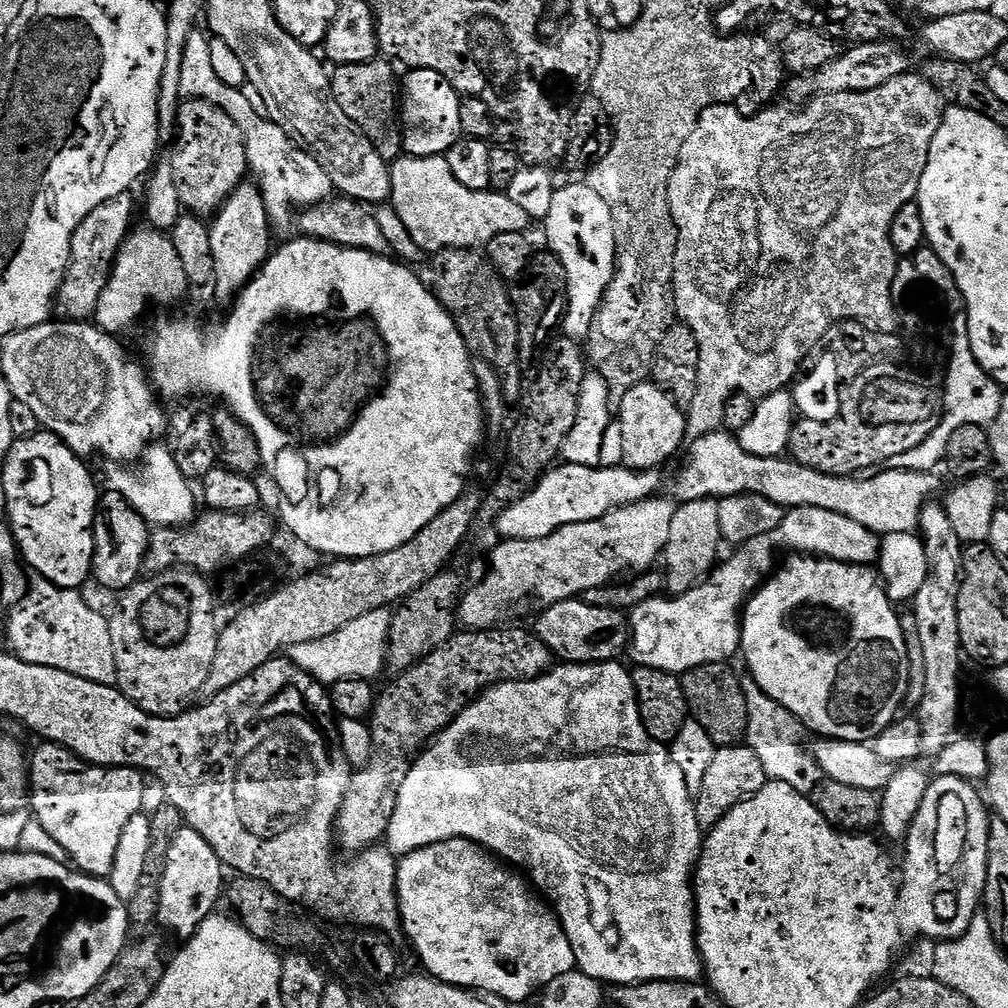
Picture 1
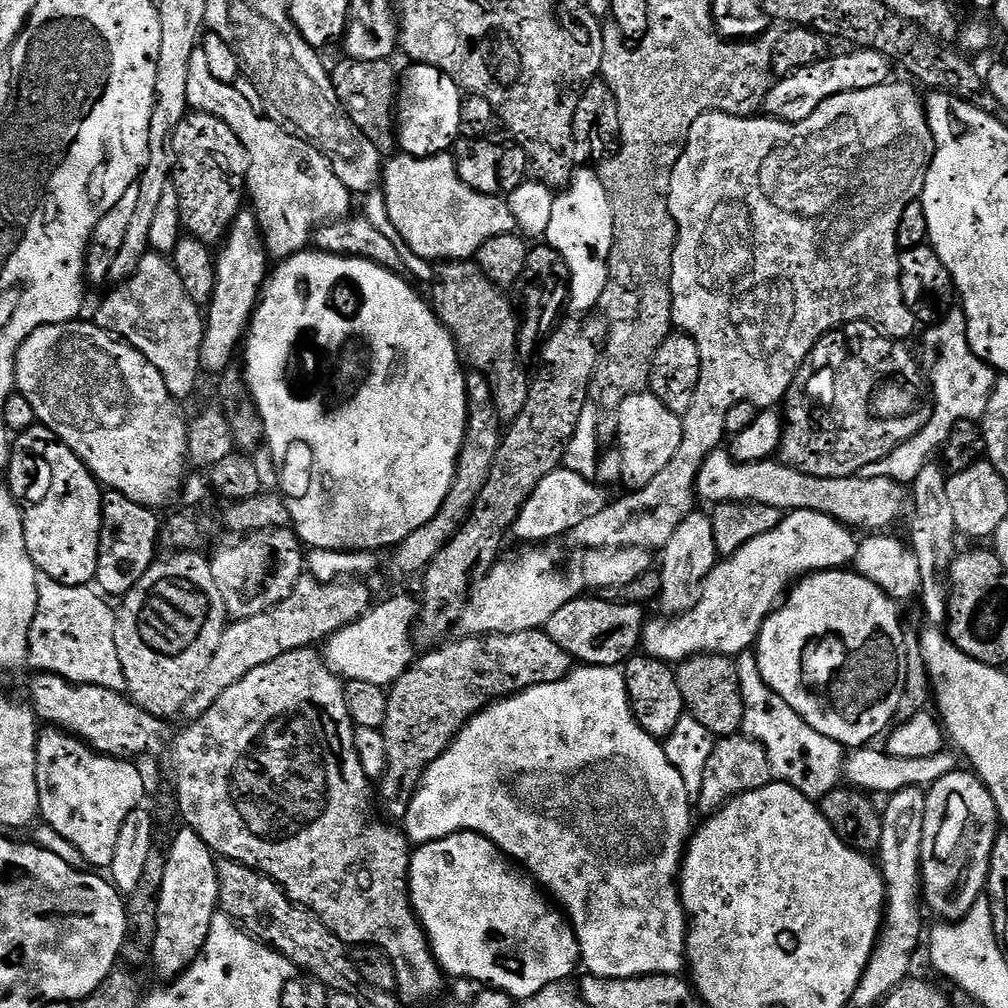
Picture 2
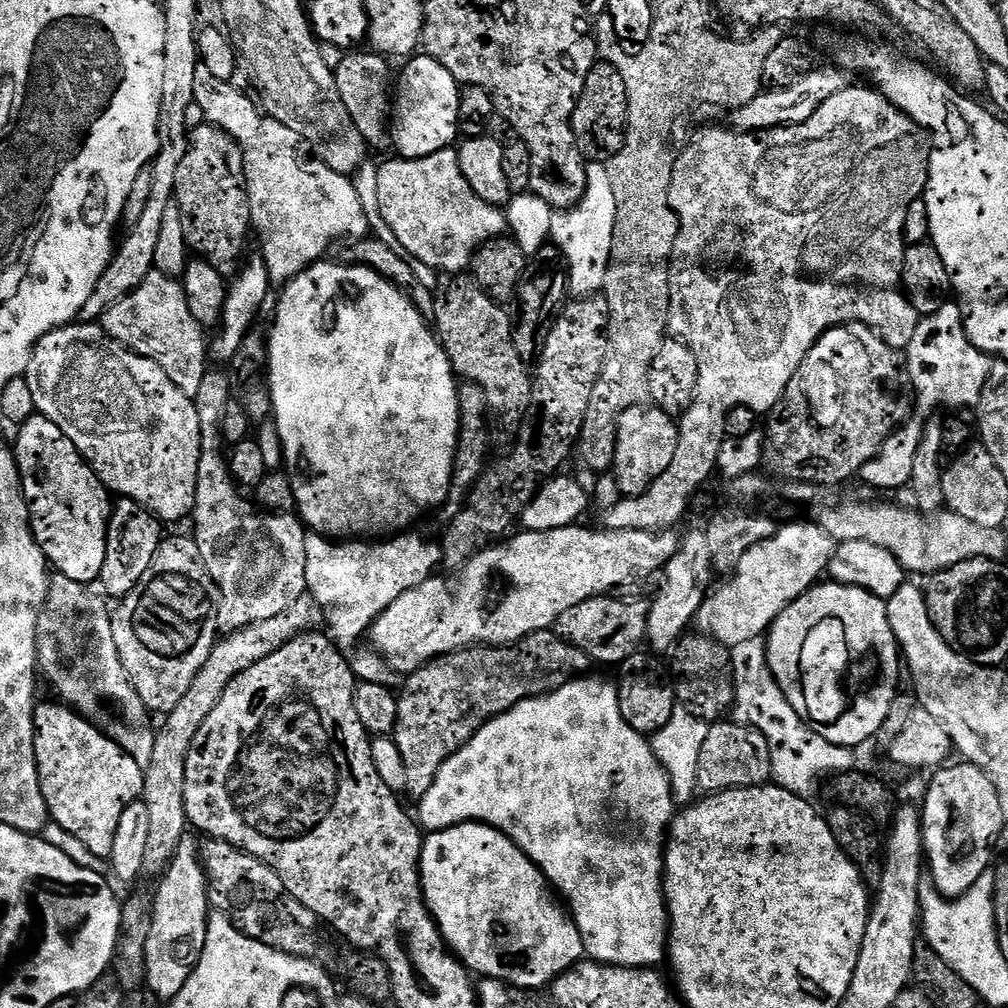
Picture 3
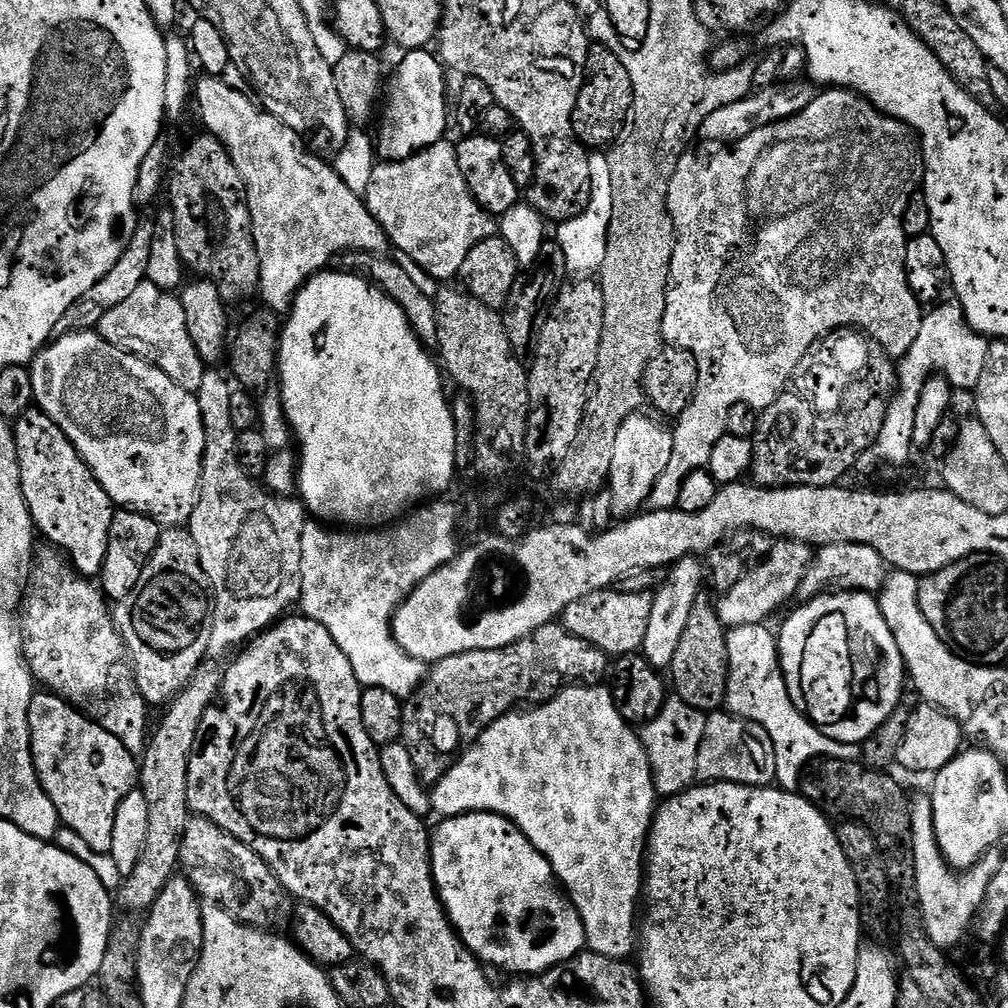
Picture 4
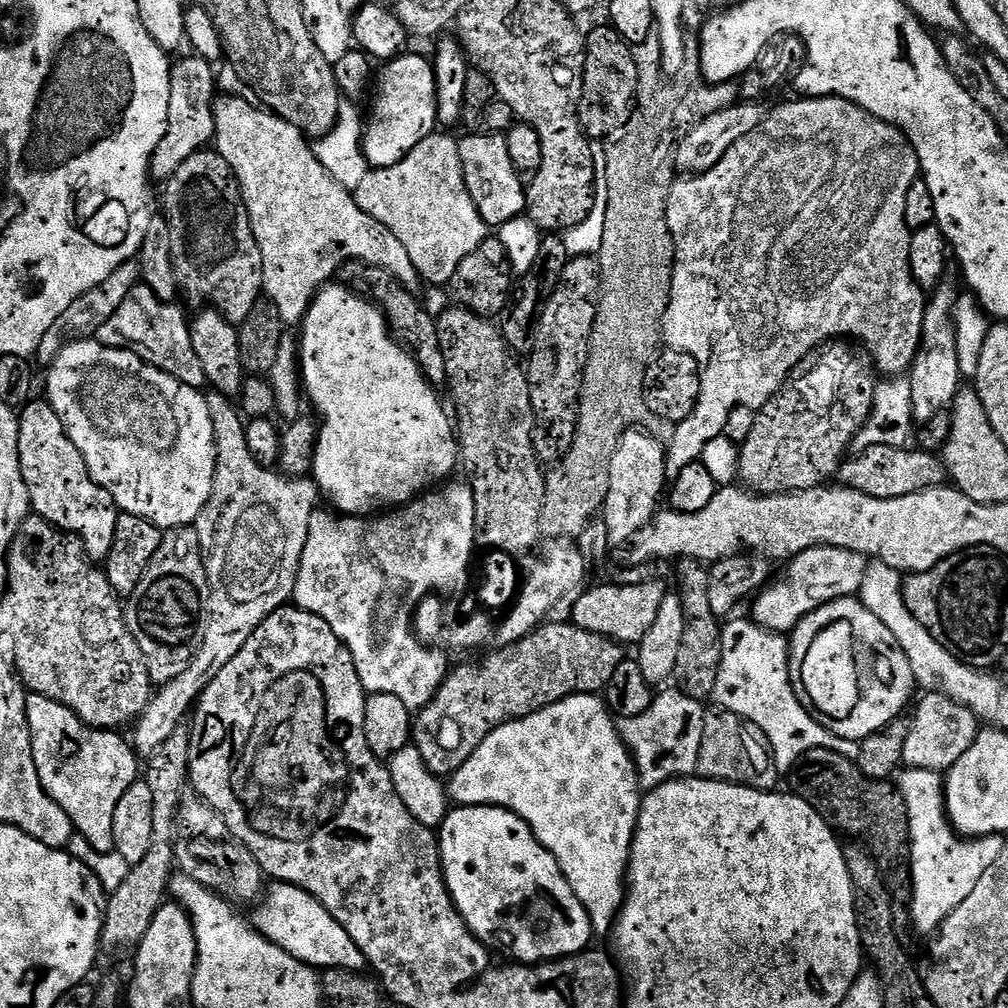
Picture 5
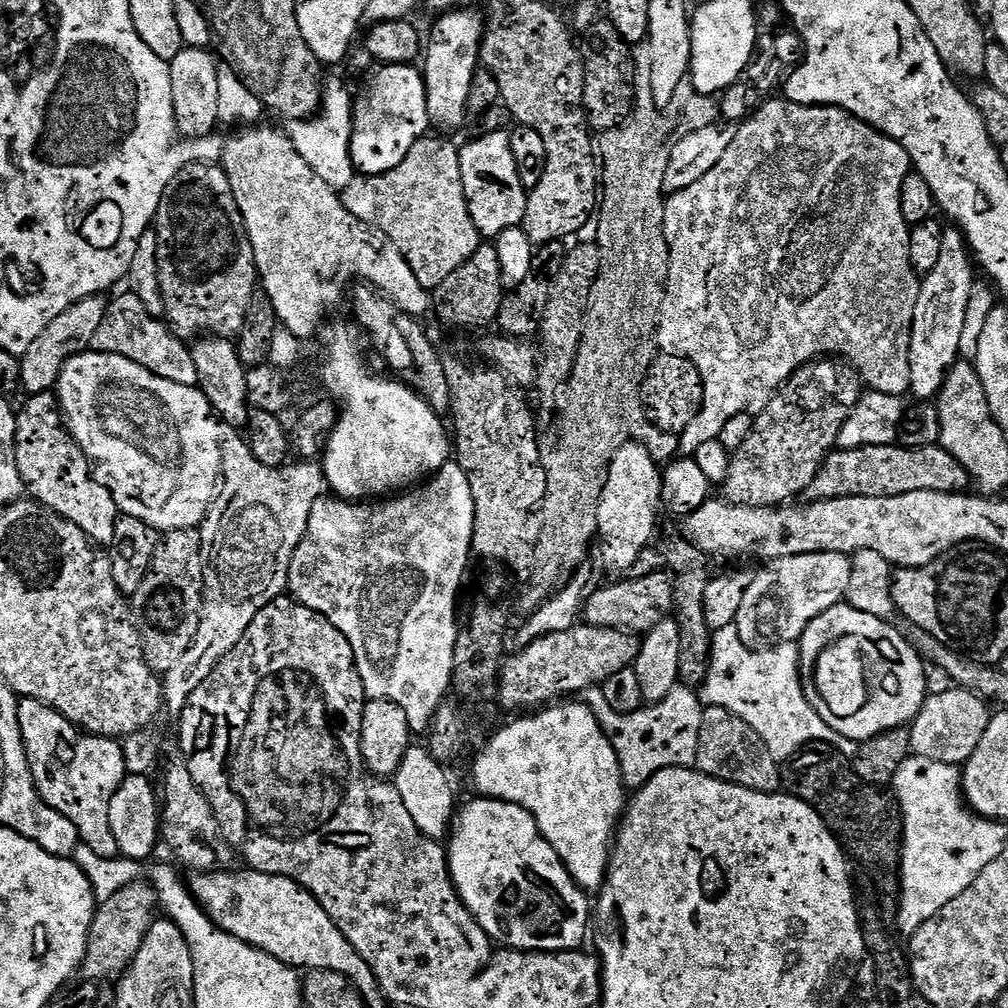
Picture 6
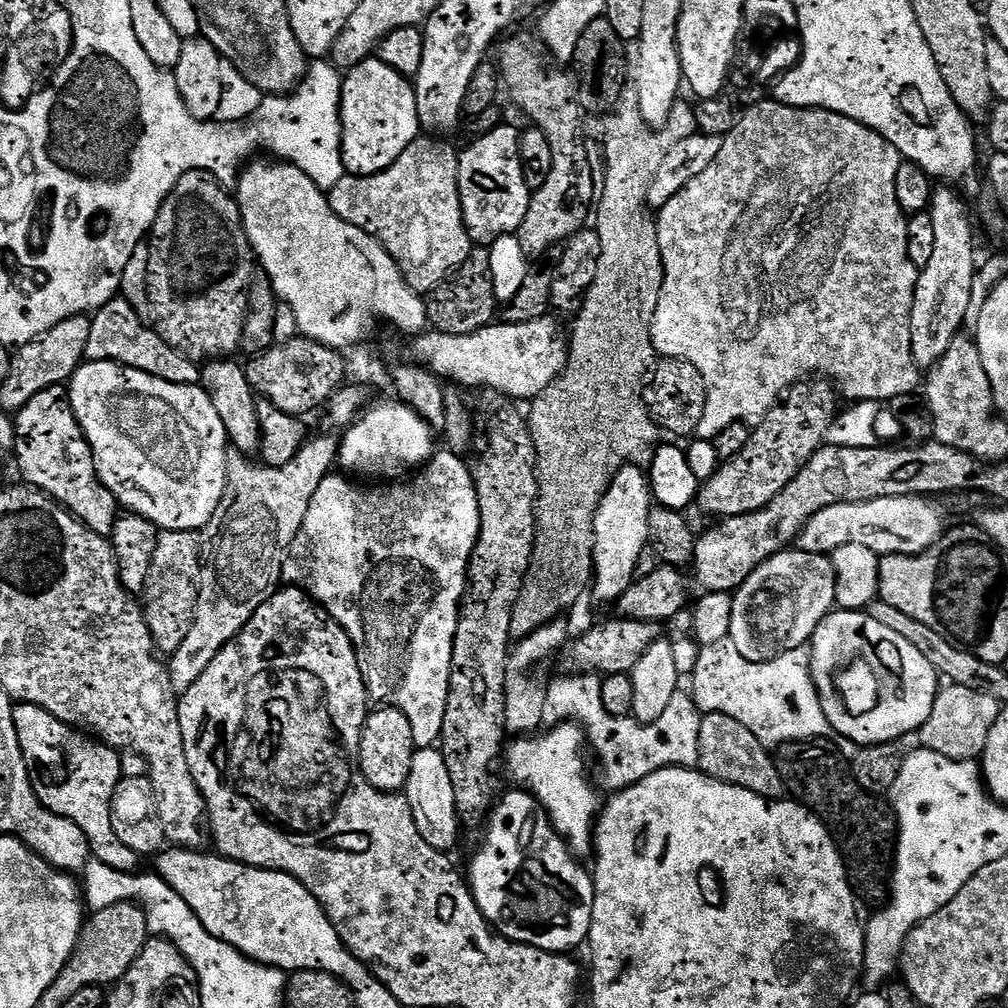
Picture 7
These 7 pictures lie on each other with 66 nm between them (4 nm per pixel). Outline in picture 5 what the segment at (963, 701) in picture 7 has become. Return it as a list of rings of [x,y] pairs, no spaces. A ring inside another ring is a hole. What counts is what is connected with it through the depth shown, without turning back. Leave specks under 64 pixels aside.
[[[932,690],[920,700],[916,713],[910,716],[912,729],[910,738],[906,738],[906,750],[904,751],[904,764],[908,768],[921,768],[941,774],[947,773],[949,768],[974,746],[976,733],[981,731],[981,721],[976,719],[966,706],[954,702],[949,696]]]

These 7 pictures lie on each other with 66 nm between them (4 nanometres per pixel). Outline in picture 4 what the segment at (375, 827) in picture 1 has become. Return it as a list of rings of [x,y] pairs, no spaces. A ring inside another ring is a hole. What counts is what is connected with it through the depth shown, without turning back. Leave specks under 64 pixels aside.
[[[553,622],[542,626],[538,630],[534,630],[534,634],[530,634],[526,638],[522,638],[518,642],[514,642],[510,646],[505,648],[499,648],[498,650],[470,650],[466,654],[454,654],[450,658],[440,660],[437,664],[431,665],[430,671],[425,675],[424,681],[420,684],[420,689],[412,696],[407,697],[404,704],[404,730],[402,733],[402,742],[406,746],[406,750],[410,752],[410,758],[414,760],[414,766],[416,767],[416,773],[418,778],[425,784],[425,786],[434,786],[438,781],[445,776],[453,764],[458,759],[458,754],[463,753],[465,750],[472,747],[480,735],[489,728],[489,726],[496,720],[501,720],[509,712],[519,709],[521,706],[539,706],[541,704],[547,704],[549,700],[552,700],[563,692],[565,688],[573,686],[596,686],[601,683],[600,680],[609,675],[610,672],[610,658],[602,650],[598,650],[598,646],[590,646],[590,642],[582,642],[582,638],[578,638],[574,634],[570,634],[566,631],[563,623]]]

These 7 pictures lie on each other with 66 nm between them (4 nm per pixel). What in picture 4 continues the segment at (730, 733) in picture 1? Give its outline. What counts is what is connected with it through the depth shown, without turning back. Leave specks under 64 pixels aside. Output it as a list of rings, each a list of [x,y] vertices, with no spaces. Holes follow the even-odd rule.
[[[700,595],[694,610],[690,610],[690,619],[686,630],[682,630],[682,639],[678,641],[678,651],[670,669],[670,688],[675,699],[694,706],[702,713],[714,712],[725,707],[726,686],[728,685],[728,637],[724,623],[718,618],[715,603],[707,595]]]

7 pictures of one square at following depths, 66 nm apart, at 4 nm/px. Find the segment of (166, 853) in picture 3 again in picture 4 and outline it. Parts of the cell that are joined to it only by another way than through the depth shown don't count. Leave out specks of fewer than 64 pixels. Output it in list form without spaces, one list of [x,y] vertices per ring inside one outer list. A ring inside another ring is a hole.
[[[209,666],[201,667],[200,671],[197,672],[196,677],[191,680],[186,687],[184,687],[183,691],[181,691],[176,699],[171,701],[167,705],[166,711],[168,713],[165,714],[164,718],[161,720],[160,725],[155,725],[154,731],[149,735],[147,739],[147,748],[145,749],[142,759],[138,764],[138,788],[139,791],[143,792],[144,797],[146,798],[146,806],[150,806],[150,830],[146,834],[146,846],[142,850],[142,858],[138,862],[138,866],[134,866],[134,870],[129,874],[129,876],[123,877],[122,883],[118,889],[118,904],[125,908],[125,913],[128,914],[136,914],[132,912],[140,912],[140,914],[147,913],[148,909],[154,906],[154,902],[158,898],[158,894],[162,894],[162,890],[168,885],[169,880],[172,879],[173,876],[177,875],[178,865],[180,863],[180,839],[184,837],[184,831],[186,830],[186,826],[188,825],[190,819],[190,809],[188,807],[188,767],[190,766],[190,754],[194,750],[194,746],[196,745],[196,735],[198,734],[198,726],[202,726],[202,718],[206,718],[206,710],[208,708],[213,707],[217,703],[219,694],[220,694],[220,686],[222,683],[222,672],[221,669],[216,668],[208,668]]]

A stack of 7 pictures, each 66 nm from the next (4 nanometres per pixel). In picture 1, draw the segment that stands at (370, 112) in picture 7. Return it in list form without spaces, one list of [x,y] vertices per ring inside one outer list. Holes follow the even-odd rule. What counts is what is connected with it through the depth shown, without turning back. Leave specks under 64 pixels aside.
[[[413,68],[402,80],[402,131],[404,152],[409,156],[442,156],[462,139],[458,110],[459,92],[442,74],[425,68]]]

